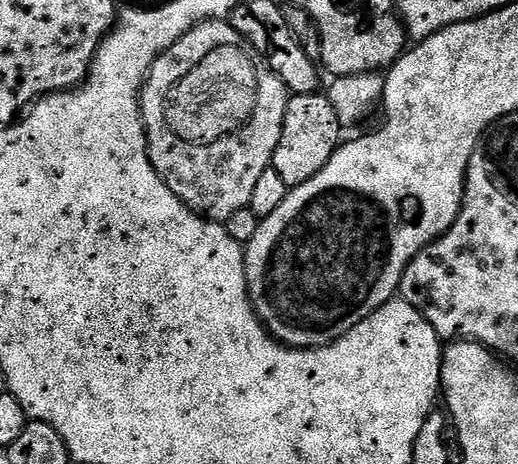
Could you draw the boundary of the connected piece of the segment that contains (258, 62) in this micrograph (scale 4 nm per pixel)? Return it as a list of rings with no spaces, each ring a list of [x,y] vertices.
[[[221,19],[203,21],[201,25],[195,25],[153,63],[152,69],[148,72],[148,79],[144,82],[144,91],[140,94],[140,109],[144,112],[144,130],[148,136],[148,158],[154,171],[158,171],[162,183],[166,183],[166,187],[170,187],[170,191],[174,191],[174,195],[178,195],[178,199],[182,199],[195,213],[210,221],[224,223],[234,212],[249,208],[258,179],[271,166],[272,156],[278,147],[278,139],[282,139],[282,123],[286,119],[289,96],[287,87],[280,82],[278,75],[274,75],[274,71],[269,69],[259,51],[231,23]]]

